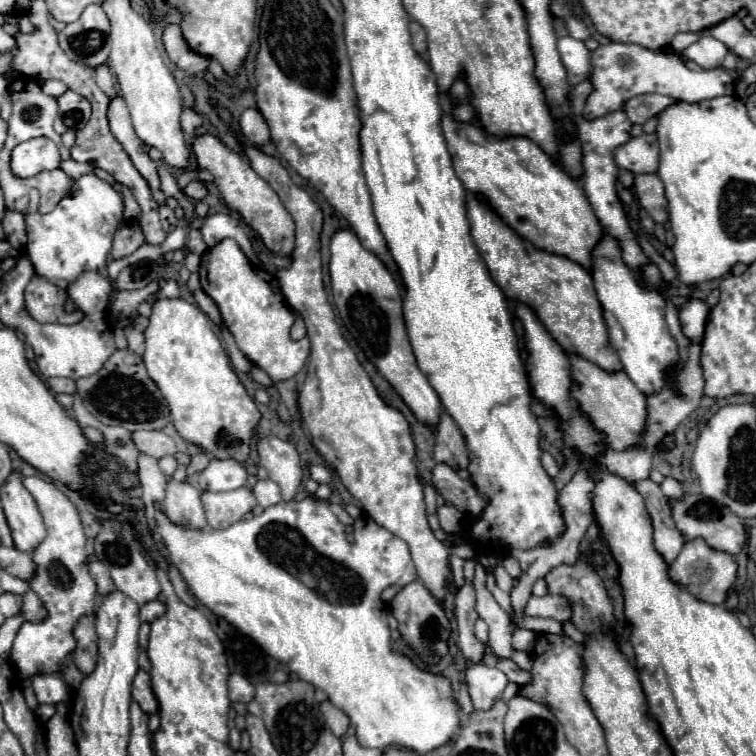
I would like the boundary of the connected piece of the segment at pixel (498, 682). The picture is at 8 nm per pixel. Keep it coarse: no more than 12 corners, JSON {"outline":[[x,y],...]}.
{"outline":[[469,665],[465,681],[477,711],[501,697],[507,675],[489,665]]}

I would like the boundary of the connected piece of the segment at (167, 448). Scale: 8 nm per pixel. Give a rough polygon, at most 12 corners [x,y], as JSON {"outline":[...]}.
{"outline":[[159,429],[133,433],[141,453],[175,455],[175,441]]}

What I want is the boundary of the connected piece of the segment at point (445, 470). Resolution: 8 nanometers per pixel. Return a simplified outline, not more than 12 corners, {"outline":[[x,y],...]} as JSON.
{"outline":[[435,465],[433,487],[477,517],[483,499],[449,465]]}

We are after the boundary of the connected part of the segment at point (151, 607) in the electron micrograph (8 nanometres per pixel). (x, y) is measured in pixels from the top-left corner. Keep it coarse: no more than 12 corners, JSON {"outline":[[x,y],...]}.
{"outline":[[157,599],[145,603],[139,609],[141,621],[161,617],[165,605]]}

